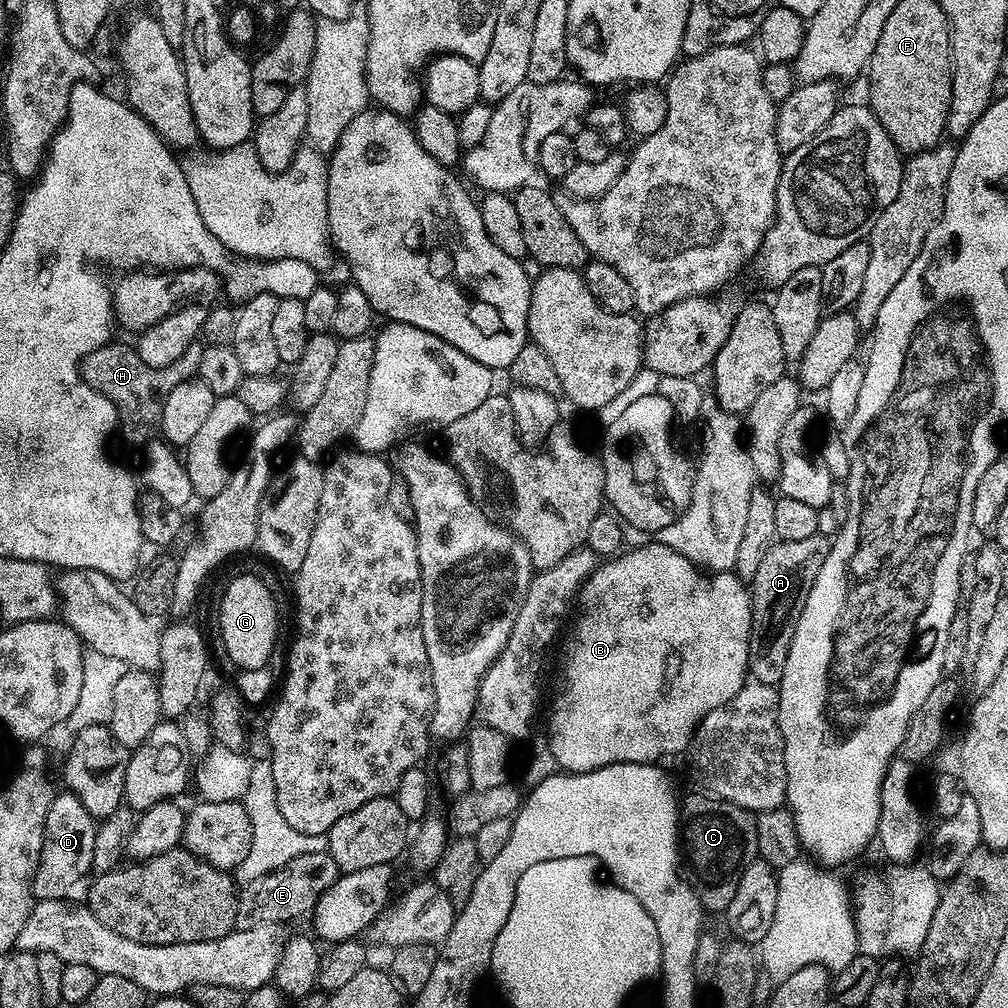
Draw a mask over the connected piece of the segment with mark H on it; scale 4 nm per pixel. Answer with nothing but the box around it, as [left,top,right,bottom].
[78,342,205,442]

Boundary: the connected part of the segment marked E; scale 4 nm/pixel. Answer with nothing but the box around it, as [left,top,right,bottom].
[236,851,338,926]

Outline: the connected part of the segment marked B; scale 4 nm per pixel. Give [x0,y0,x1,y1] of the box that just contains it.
[546,542,752,773]

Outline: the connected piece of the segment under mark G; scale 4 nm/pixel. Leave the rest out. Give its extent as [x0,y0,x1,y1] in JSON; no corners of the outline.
[220,576,280,670]

